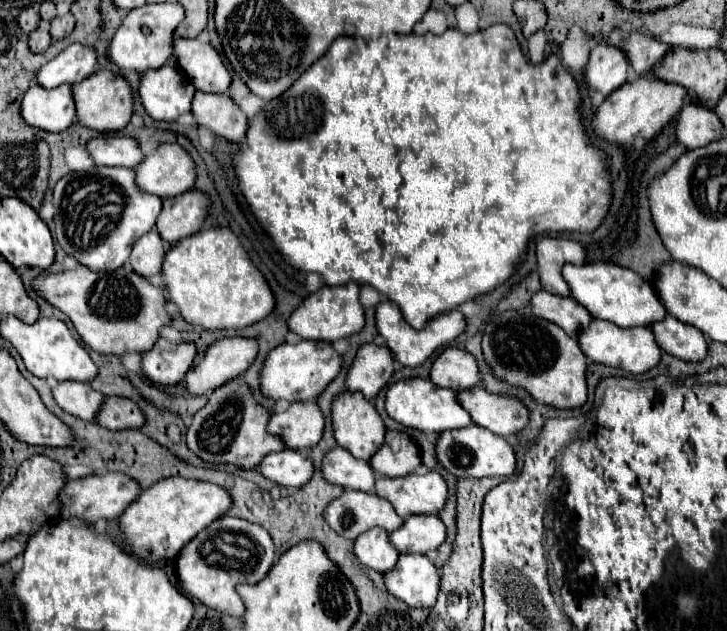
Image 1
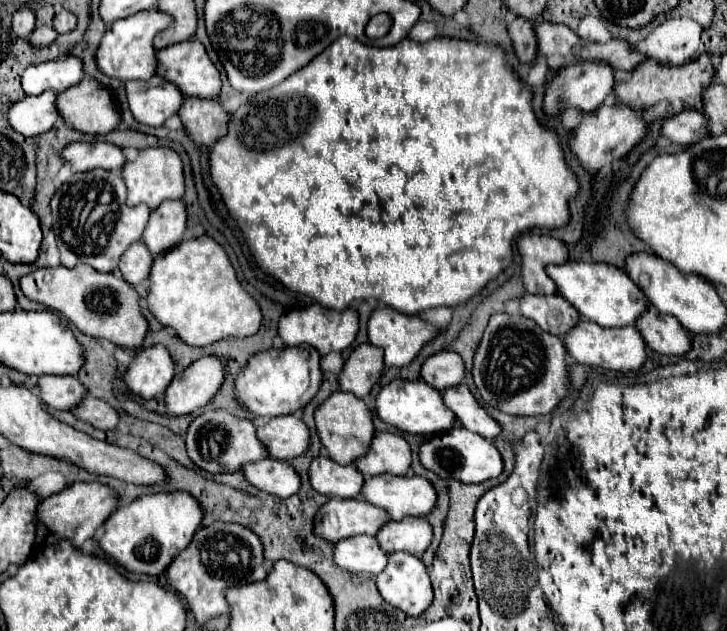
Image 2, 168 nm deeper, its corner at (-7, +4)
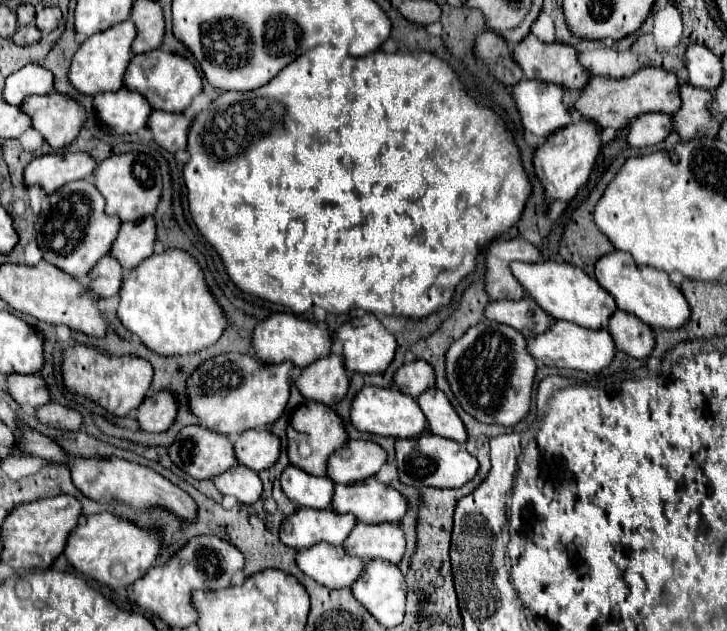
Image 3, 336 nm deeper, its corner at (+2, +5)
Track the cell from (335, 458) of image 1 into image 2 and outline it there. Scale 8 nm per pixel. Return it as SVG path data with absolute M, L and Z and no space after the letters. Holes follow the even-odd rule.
M319 456L309 466L309 482L327 498L357 498L365 478L353 464L339 466L327 456Z

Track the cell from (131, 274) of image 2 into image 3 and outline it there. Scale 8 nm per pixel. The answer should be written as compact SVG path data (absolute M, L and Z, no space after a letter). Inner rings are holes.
M106 255L90 271L90 287L98 297L106 299L120 291L122 277L124 277L122 265L112 255Z

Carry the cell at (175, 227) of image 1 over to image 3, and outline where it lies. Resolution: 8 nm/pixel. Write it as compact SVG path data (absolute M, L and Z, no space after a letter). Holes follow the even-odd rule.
M146 217L144 221L122 223L120 233L110 249L124 269L134 269L144 257L154 253L156 243L156 223L154 217Z

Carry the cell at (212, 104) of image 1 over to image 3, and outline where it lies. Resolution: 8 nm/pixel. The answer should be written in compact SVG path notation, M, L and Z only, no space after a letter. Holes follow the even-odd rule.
M154 111L148 119L148 127L154 133L154 141L172 153L178 149L186 149L190 125L192 117L186 117L184 113Z

